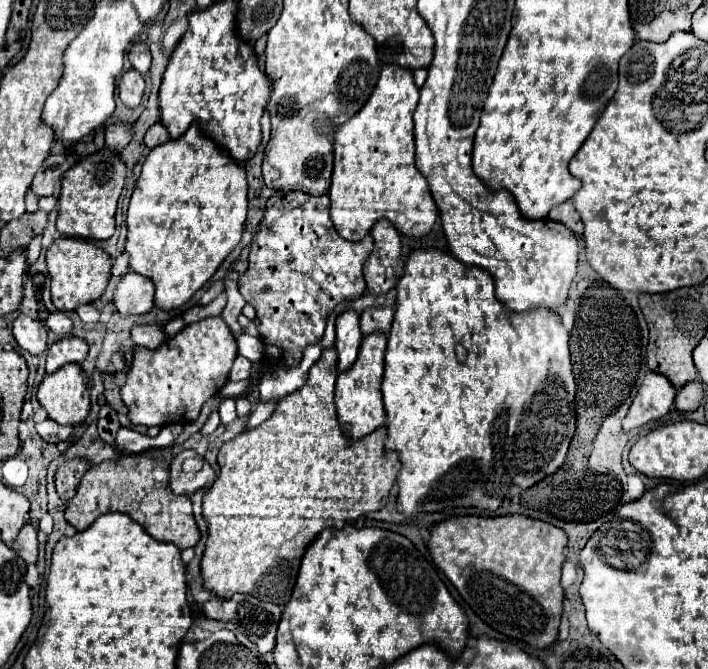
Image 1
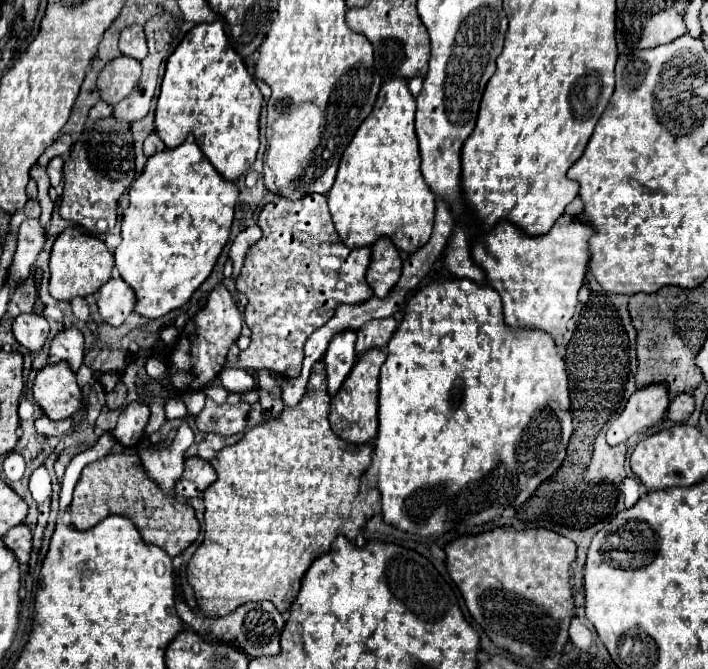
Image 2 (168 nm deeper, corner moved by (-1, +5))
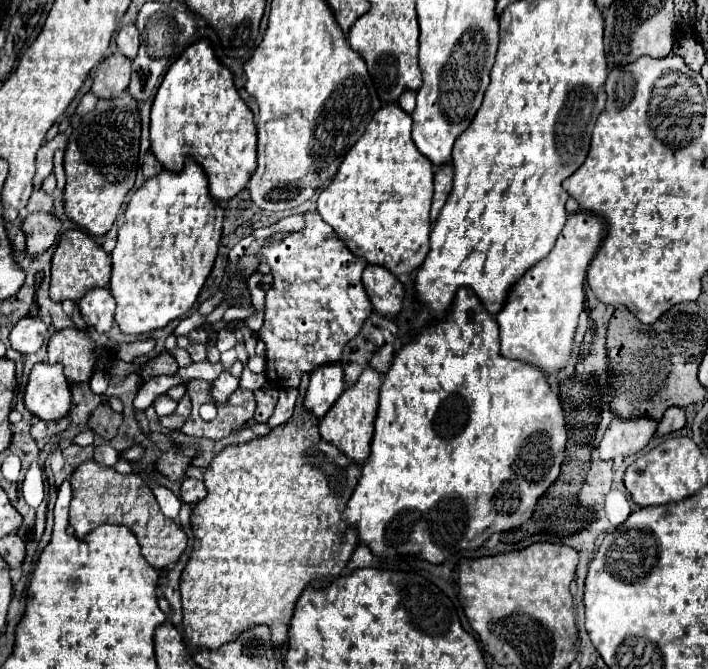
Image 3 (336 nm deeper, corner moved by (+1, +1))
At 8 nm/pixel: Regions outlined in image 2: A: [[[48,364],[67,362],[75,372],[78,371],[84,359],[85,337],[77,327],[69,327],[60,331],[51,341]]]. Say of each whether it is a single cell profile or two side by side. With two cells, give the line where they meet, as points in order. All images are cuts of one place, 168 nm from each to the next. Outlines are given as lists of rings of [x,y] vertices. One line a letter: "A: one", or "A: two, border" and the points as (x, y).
A: one

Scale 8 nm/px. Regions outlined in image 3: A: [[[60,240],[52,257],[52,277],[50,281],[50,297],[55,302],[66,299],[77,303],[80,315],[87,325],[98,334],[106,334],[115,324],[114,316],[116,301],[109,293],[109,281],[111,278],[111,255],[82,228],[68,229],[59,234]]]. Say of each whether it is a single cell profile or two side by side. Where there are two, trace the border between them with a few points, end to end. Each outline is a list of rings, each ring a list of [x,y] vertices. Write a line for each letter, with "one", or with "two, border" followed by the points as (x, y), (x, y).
A: two, border (106, 287), (96, 286), (90, 288), (77, 302)

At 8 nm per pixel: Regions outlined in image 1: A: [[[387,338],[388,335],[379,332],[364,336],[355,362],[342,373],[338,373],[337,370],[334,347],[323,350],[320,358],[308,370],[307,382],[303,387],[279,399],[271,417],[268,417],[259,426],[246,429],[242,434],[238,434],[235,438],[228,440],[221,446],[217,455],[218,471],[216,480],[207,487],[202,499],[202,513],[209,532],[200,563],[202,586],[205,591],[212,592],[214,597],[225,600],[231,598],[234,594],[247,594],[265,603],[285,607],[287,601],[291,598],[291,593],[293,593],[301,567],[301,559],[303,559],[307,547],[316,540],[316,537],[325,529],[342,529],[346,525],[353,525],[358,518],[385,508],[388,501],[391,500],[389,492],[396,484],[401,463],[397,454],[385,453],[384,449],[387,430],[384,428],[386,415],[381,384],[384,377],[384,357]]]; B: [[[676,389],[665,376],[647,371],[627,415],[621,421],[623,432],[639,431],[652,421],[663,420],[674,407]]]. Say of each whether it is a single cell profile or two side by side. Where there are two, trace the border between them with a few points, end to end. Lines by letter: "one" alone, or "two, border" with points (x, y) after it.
A: two, border (338, 373), (333, 402), (340, 427), (353, 438), (360, 438), (380, 425), (383, 426)
B: one

